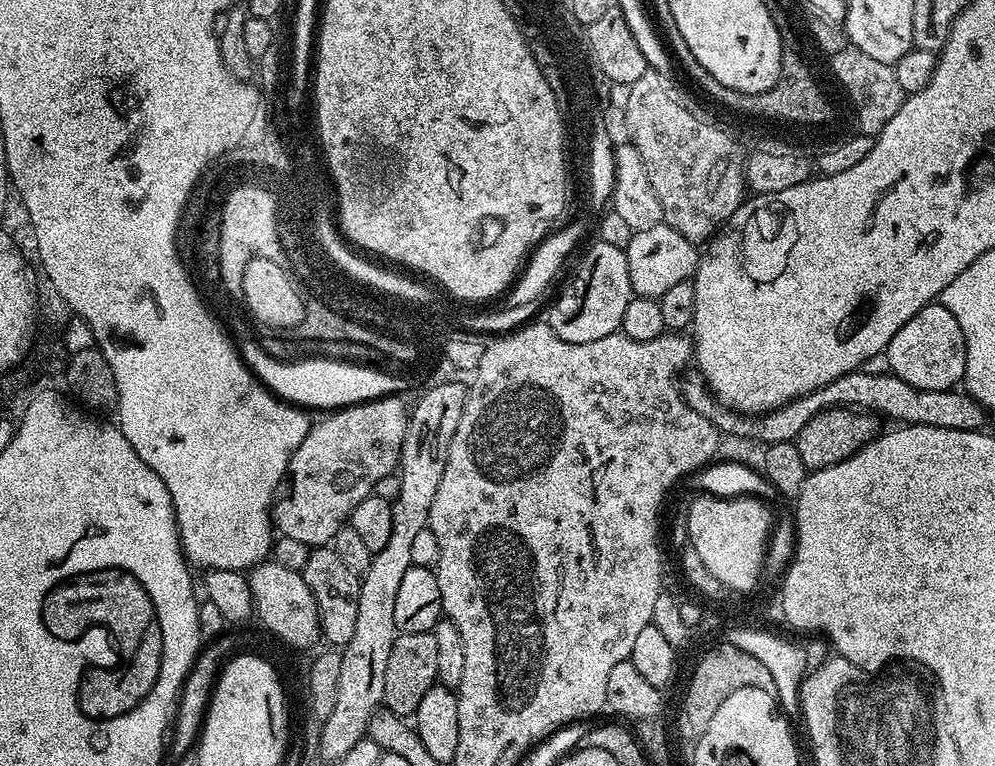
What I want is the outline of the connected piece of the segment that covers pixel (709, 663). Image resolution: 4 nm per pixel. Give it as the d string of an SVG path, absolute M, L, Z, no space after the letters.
M723 642L712 648L708 653L701 655L697 662L699 672L695 672L695 678L688 678L686 684L688 690L682 697L682 704L688 707L688 720L692 720L692 728L706 728L710 726L710 721L714 718L714 713L734 690L746 690L747 688L757 688L775 693L774 677L770 671L758 662L758 658L748 654L745 650L740 650L737 646L729 642Z

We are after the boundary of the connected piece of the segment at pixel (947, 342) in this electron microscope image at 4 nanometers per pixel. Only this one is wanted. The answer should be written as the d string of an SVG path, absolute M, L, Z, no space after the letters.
M933 302L918 310L918 314L890 338L886 351L890 358L890 372L917 391L955 389L964 379L966 338L962 326L958 326L958 318L954 318L942 303Z

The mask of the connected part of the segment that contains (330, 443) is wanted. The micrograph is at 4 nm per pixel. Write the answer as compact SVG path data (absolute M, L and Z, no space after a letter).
M399 395L383 396L380 399L368 400L364 403L353 404L351 407L345 407L343 410L333 411L325 420L320 420L309 427L306 438L302 438L302 442L298 446L298 450L292 452L292 457L288 463L288 475L286 477L286 488L288 484L288 496L281 495L279 499L273 503L270 509L271 519L274 521L275 527L278 529L279 535L289 536L290 538L298 538L298 542L306 542L310 546L328 546L333 543L340 528L345 527L349 523L354 506L358 506L358 502L362 502L366 497L373 495L376 491L376 483L379 480L392 473L398 468L398 461L402 449L405 447L404 435L410 432L410 416L404 412L404 404Z

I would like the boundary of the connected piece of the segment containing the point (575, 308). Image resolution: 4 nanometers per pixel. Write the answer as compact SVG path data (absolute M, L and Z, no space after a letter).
M597 239L580 260L576 277L564 288L564 293L552 304L546 322L566 342L581 344L594 342L594 338L606 338L619 329L622 314L634 298L630 286L630 266L626 266L623 248Z

